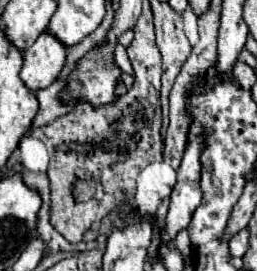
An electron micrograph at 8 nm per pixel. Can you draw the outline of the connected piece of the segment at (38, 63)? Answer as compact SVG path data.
M43 31L37 41L25 49L23 59L25 63L21 69L21 79L25 85L29 85L29 89L37 91L49 87L59 77L67 61L67 45L49 31Z

